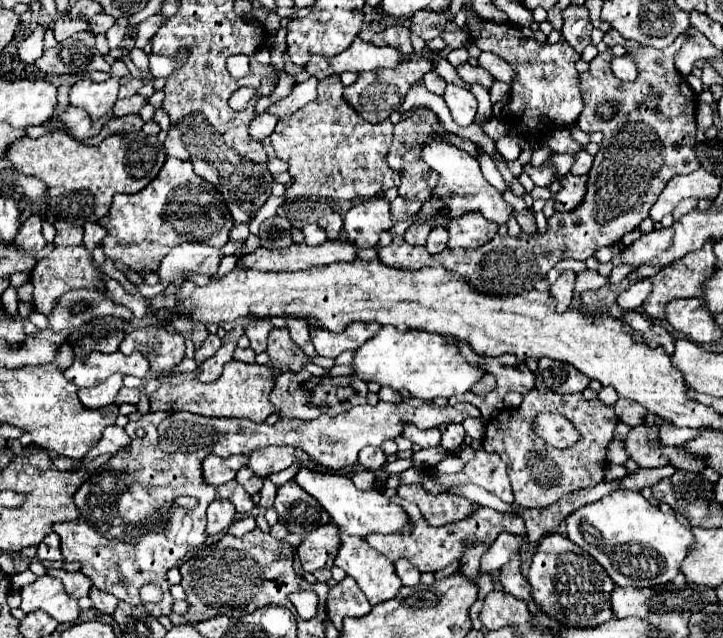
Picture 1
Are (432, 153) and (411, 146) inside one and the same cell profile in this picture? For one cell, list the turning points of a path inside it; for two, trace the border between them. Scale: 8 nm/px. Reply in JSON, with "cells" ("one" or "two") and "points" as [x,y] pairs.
{"cells":"two","points":[[431,193],[436,186],[438,174],[433,172],[428,164],[425,164],[425,161],[421,158],[421,150],[425,145],[427,136],[441,129]]}

